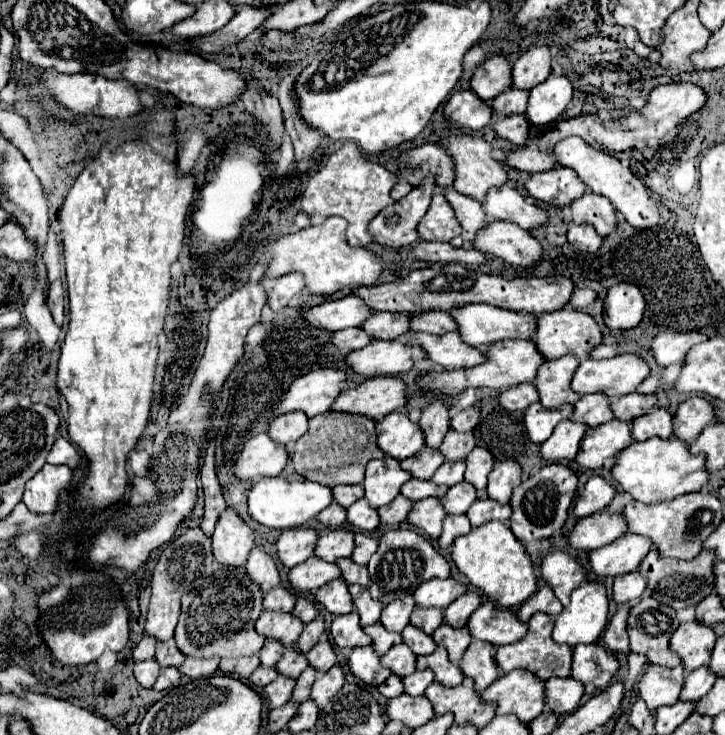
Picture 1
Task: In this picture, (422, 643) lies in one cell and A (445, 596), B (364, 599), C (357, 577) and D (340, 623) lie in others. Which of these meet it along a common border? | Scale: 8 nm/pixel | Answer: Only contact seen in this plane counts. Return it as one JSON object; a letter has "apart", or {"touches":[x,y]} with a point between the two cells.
{"A":"apart","B":"apart","C":"apart","D":"apart"}

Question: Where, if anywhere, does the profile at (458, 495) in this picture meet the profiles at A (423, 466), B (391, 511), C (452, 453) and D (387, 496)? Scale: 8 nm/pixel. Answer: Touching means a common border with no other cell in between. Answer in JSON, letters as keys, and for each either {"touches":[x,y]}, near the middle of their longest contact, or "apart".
{"A":"apart","B":"apart","C":"apart","D":"apart"}

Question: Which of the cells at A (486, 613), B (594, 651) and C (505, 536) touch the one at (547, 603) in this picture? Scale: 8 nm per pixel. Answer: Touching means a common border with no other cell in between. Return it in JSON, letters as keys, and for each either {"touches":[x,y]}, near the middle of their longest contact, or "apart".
{"A":{"touches":[517,618]},"B":"apart","C":{"touches":[525,600]}}

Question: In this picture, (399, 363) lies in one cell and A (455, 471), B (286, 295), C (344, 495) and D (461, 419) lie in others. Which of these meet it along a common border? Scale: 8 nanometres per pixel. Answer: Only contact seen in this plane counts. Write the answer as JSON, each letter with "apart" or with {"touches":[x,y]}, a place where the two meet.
{"A":"apart","B":"apart","C":"apart","D":"apart"}

